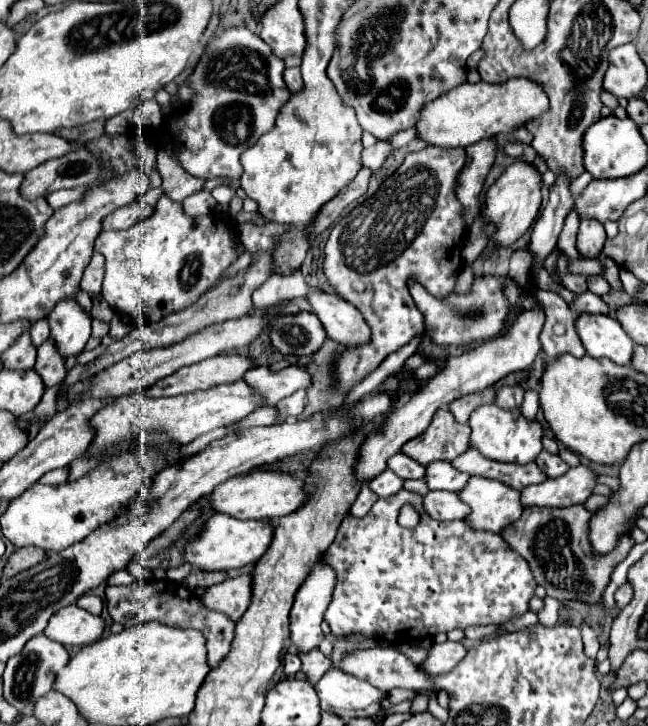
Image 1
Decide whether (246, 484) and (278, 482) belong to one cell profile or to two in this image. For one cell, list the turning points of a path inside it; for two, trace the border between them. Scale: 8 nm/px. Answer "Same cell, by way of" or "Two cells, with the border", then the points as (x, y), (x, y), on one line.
Same cell, by way of (262, 488)

